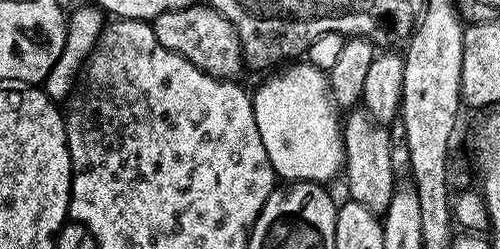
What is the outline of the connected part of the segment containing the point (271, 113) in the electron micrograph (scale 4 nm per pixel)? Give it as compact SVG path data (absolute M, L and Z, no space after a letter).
M294 62L270 77L253 93L255 123L263 147L276 175L283 181L311 181L321 184L345 167L342 122L331 94L327 75L309 62Z

